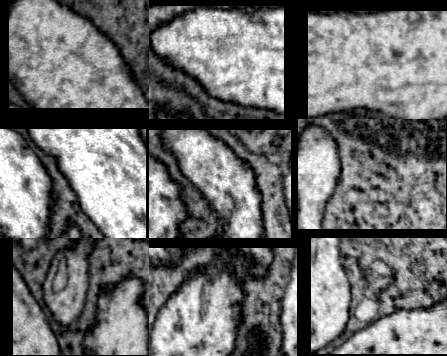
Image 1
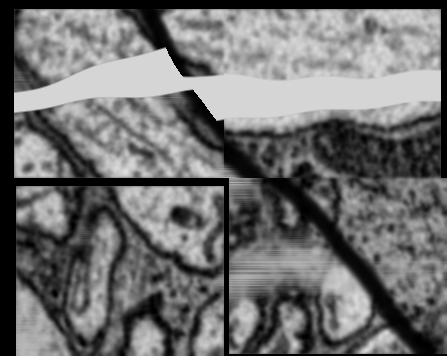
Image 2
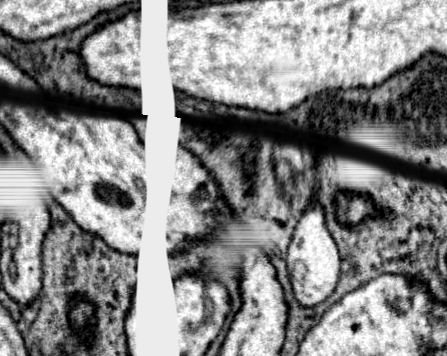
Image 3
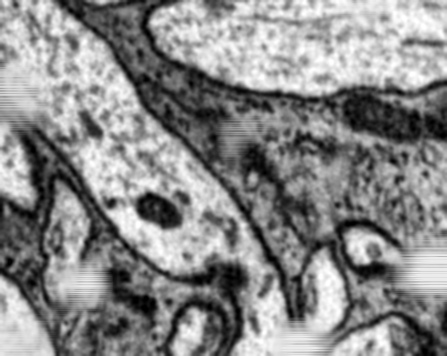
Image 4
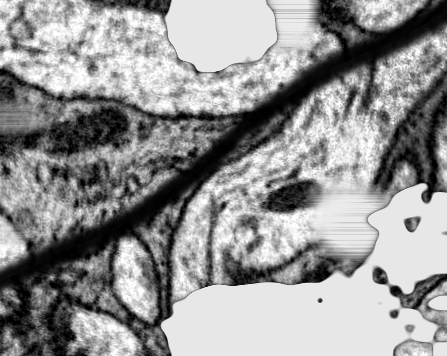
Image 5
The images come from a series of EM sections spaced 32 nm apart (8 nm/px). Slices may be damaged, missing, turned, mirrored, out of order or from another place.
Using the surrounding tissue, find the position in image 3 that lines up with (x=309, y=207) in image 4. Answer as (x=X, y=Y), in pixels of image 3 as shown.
(x=296, y=163)

